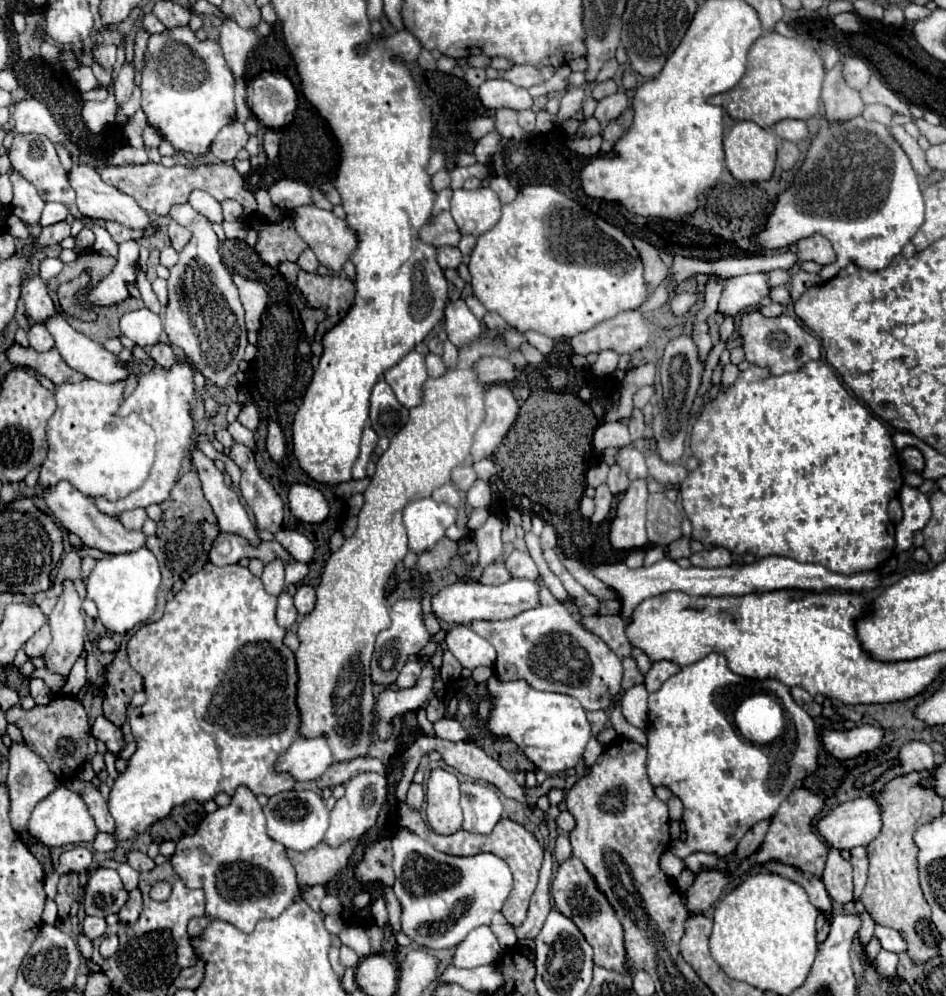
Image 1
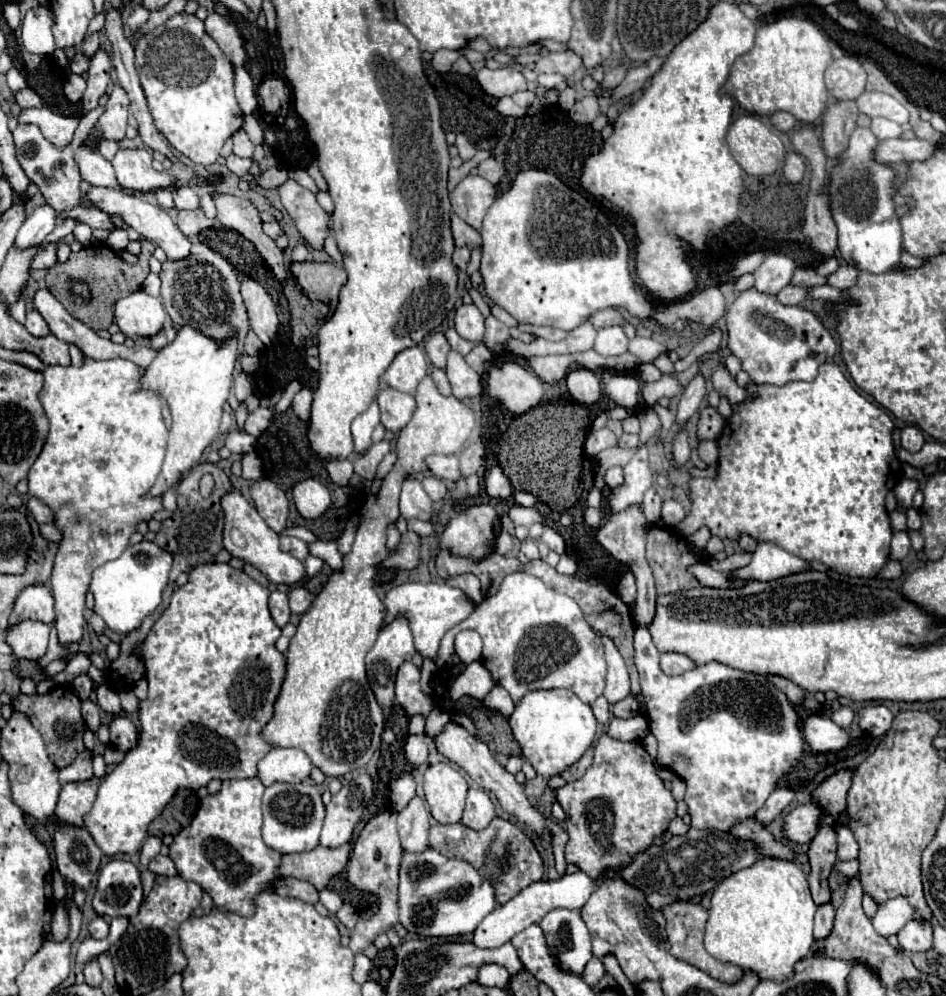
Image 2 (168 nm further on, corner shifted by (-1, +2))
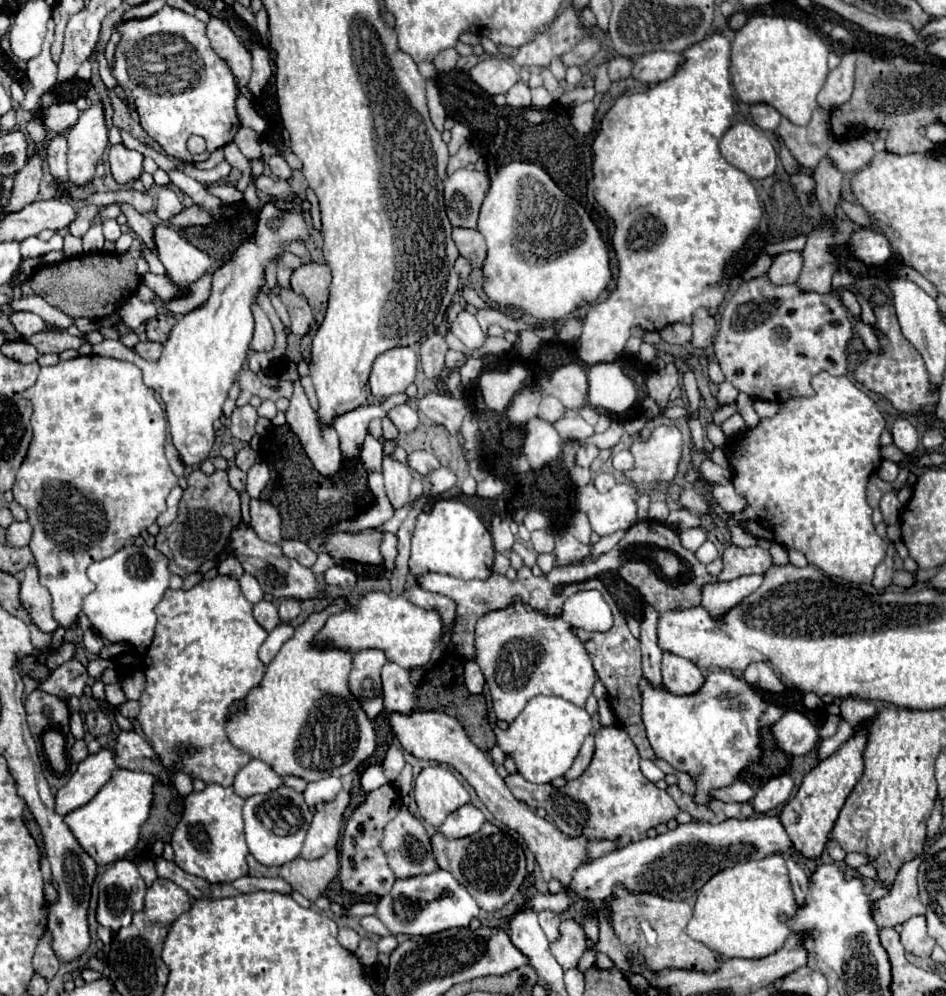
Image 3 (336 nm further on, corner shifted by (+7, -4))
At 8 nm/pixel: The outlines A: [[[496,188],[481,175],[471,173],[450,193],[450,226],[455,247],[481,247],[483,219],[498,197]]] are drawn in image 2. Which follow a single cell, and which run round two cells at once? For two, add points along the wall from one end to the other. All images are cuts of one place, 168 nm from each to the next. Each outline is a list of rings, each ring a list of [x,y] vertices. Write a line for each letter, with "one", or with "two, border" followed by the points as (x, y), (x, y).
A: two, border (452, 213), (456, 213), (479, 231)

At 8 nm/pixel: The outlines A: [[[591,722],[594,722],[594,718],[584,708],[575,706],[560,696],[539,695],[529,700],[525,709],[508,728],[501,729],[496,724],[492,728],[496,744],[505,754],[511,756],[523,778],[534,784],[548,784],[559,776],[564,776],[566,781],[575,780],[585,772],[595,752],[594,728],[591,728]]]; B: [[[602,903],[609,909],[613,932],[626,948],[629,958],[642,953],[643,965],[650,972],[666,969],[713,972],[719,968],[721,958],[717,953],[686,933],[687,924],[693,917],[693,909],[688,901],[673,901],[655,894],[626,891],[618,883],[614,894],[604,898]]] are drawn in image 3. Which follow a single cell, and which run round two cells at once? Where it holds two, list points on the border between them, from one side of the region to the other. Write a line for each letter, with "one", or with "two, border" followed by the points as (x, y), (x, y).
A: two, border (593, 732), (582, 741), (572, 764), (564, 775)
B: one

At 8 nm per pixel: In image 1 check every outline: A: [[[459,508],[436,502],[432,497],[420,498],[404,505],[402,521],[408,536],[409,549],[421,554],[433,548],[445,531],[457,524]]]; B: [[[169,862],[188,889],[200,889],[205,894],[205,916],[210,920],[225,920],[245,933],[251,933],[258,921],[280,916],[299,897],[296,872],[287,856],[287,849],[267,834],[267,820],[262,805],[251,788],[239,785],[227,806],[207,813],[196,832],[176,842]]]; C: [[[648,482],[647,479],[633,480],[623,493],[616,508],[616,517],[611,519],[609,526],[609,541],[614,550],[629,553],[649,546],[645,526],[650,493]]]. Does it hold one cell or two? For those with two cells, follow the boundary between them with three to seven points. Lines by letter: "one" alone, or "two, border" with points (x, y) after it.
A: one
B: one
C: one

